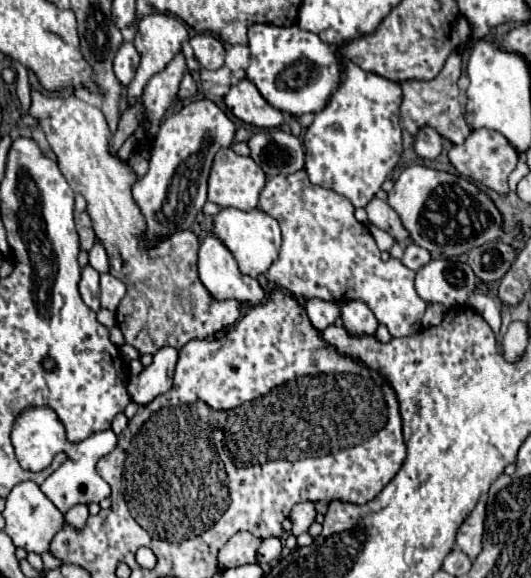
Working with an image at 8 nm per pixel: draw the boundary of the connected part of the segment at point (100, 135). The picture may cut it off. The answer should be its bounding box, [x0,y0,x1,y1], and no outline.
[29,89,241,355]

